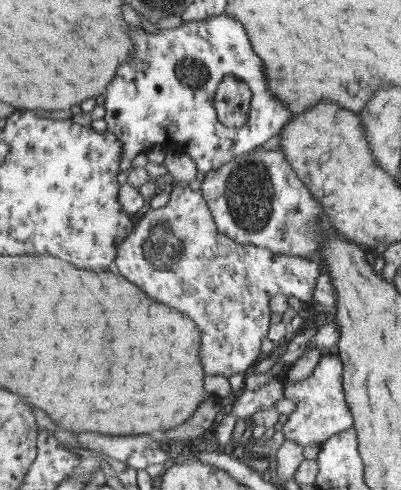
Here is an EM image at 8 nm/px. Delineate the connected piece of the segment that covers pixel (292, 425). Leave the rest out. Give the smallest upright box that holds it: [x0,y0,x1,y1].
[282,354,355,448]

